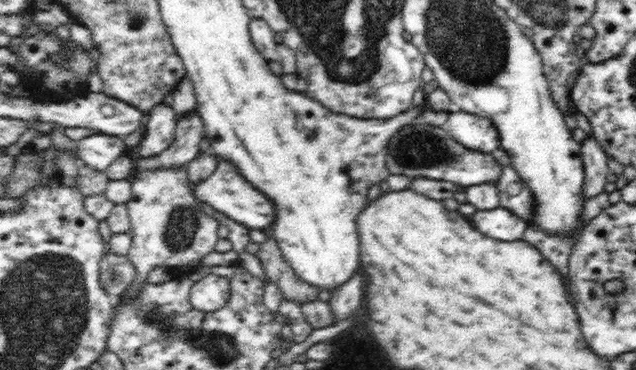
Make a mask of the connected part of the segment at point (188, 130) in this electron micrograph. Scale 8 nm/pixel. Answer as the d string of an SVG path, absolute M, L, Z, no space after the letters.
M197 111L177 119L175 137L171 145L158 156L136 160L134 172L151 171L154 168L184 167L201 151L198 146L205 138L204 123Z

